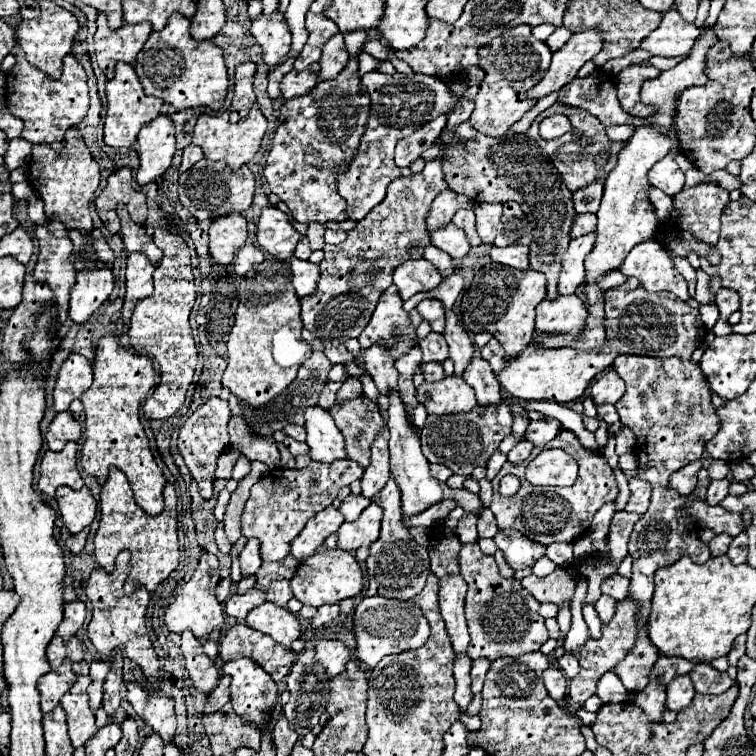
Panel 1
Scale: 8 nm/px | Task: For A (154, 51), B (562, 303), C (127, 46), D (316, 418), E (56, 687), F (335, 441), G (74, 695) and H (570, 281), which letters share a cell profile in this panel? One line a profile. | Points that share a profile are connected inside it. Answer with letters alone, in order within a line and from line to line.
A
B
C
D F
E
G
H

